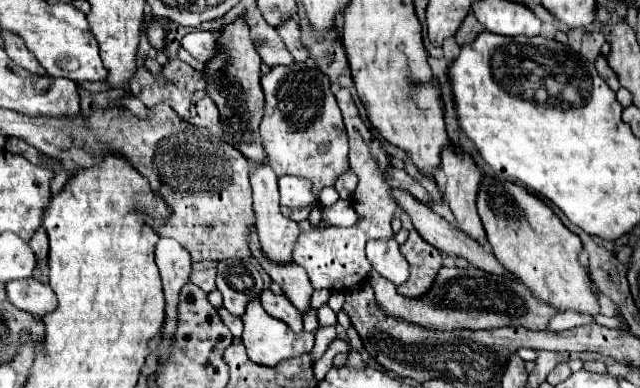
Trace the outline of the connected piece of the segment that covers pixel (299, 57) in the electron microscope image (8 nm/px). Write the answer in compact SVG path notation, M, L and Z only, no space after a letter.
M287 17L279 27L277 33L281 35L281 39L285 41L287 51L295 57L295 61L307 61L309 53L307 49L301 45L301 35L299 35L299 25L293 17Z

